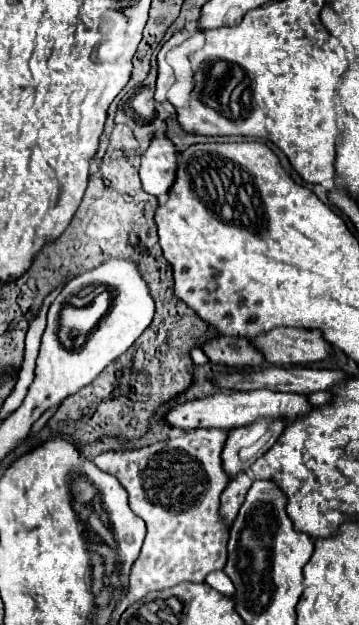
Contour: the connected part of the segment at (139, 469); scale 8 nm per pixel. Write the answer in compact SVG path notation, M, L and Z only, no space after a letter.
M198 428L142 450L102 452L94 458L100 470L112 474L124 486L132 512L136 512L148 528L140 556L130 570L128 592L132 600L180 582L204 582L208 572L226 566L228 528L218 516L220 494L228 484L224 470L220 470L224 434L228 432Z

